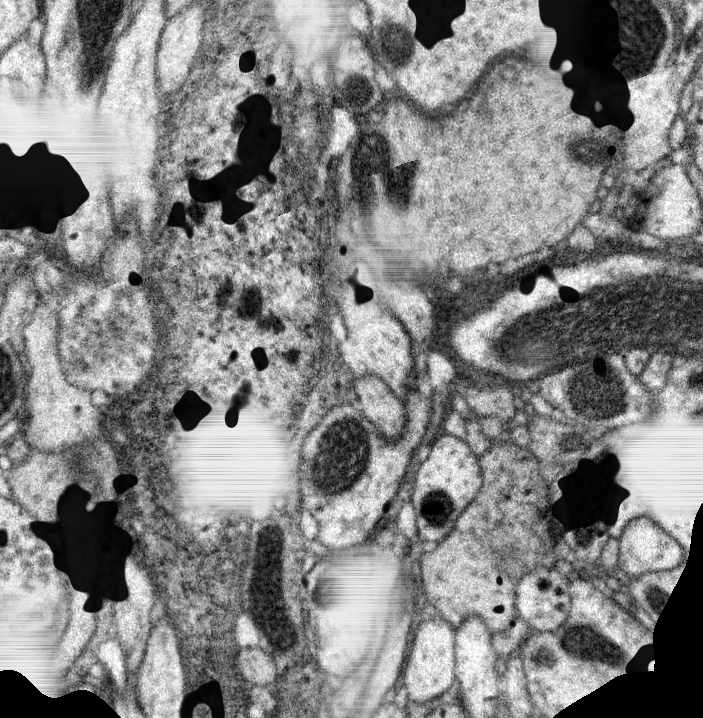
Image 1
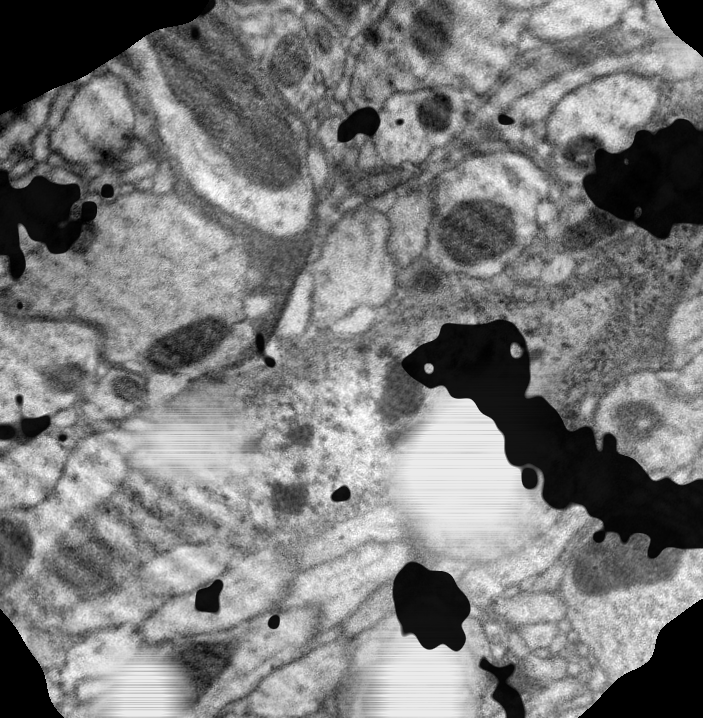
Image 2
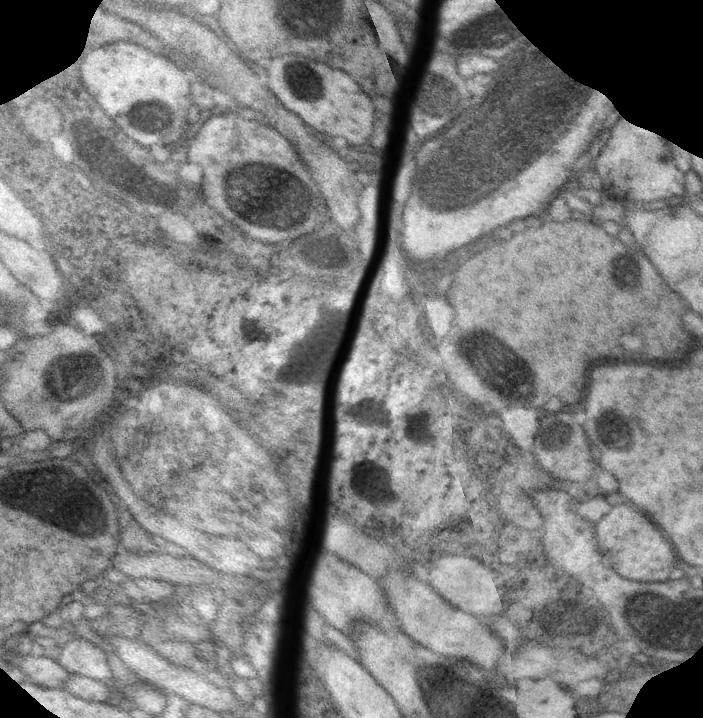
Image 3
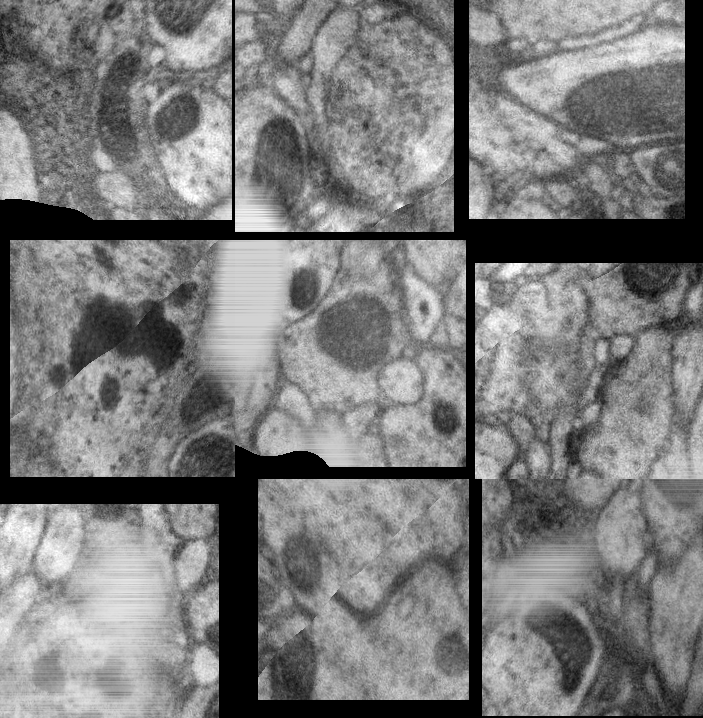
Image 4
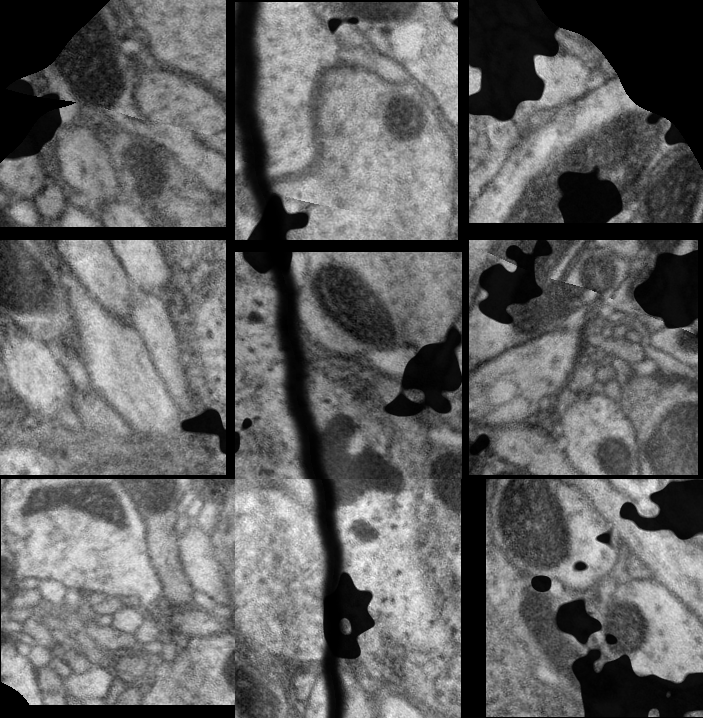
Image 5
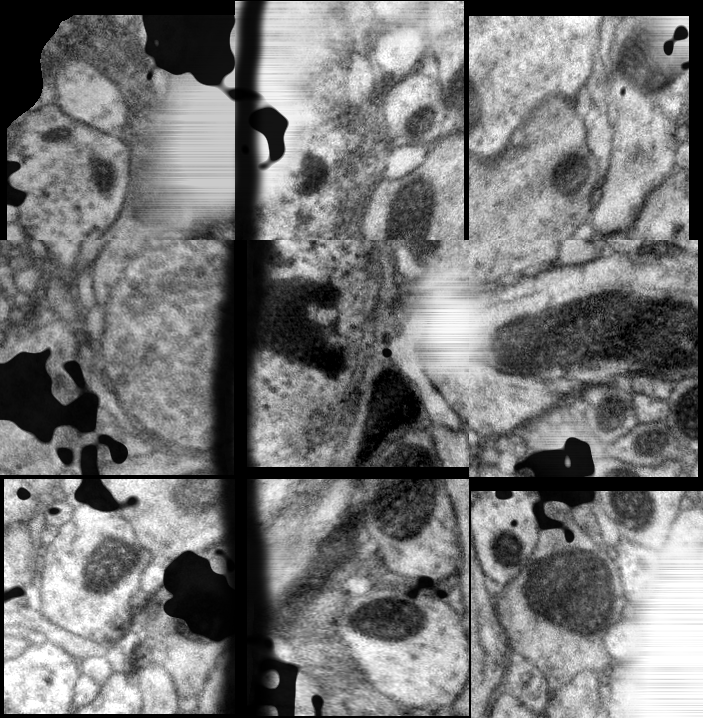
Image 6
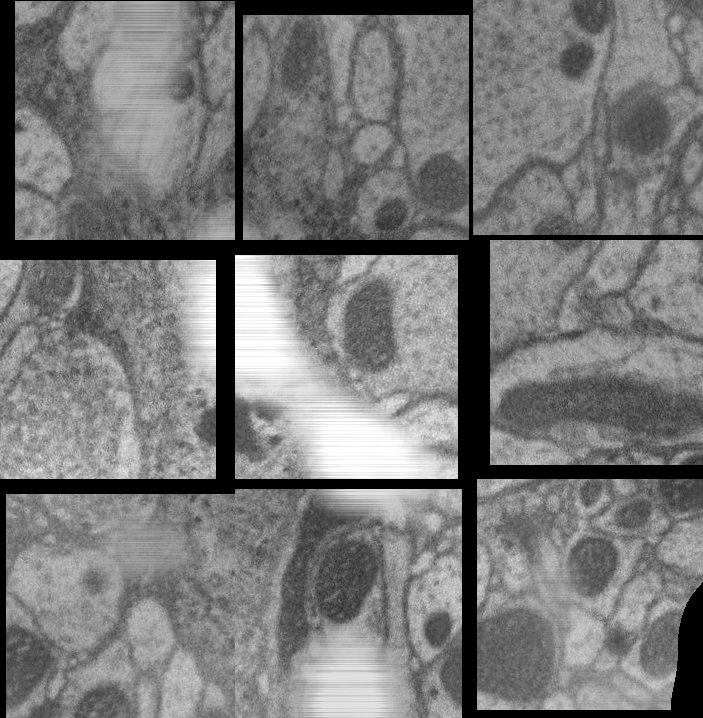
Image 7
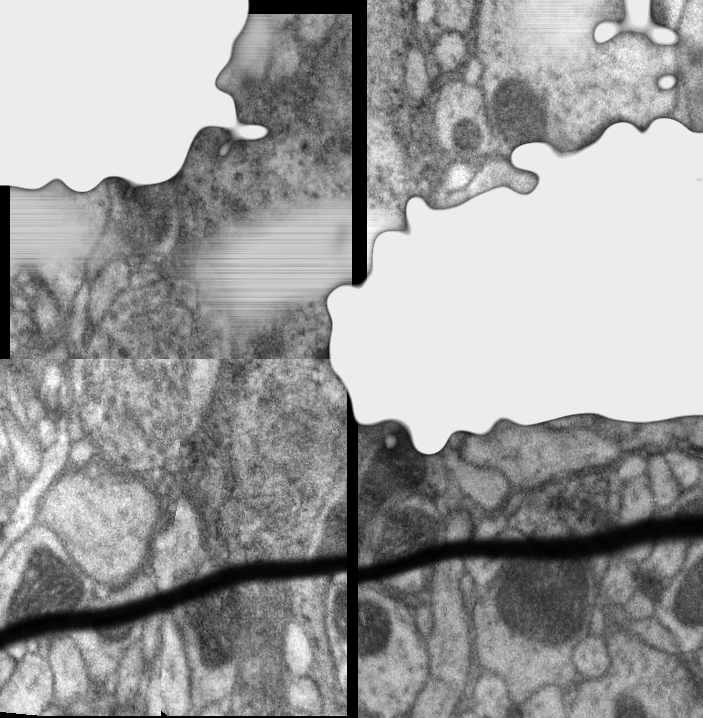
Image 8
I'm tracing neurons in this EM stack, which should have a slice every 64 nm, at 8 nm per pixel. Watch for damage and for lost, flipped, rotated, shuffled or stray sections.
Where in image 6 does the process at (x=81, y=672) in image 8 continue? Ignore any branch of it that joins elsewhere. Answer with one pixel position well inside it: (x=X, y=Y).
(x=161, y=702)

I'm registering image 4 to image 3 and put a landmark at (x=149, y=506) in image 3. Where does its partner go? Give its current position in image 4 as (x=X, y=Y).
(x=328, y=107)

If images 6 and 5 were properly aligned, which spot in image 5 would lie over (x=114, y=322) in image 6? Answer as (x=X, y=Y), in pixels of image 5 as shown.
(x=234, y=595)

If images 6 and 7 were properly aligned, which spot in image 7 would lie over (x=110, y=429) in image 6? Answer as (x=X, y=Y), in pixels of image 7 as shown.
(x=23, y=520)

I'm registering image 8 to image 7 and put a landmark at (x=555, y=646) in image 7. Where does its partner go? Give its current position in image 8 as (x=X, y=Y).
(x=591, y=582)

